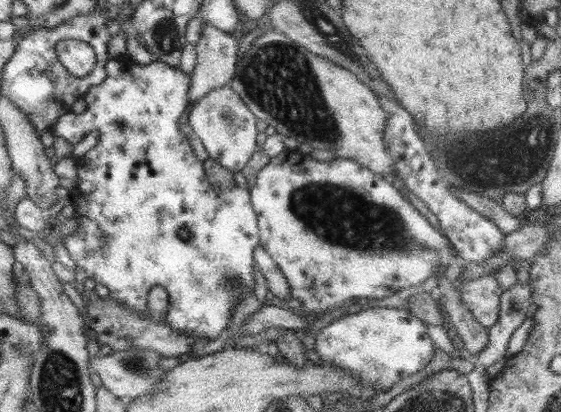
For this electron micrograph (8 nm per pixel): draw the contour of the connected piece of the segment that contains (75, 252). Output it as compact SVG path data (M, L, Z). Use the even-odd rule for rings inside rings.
M130 57L120 58L119 60L109 58L105 65L106 79L100 85L93 85L88 89L83 97L87 103L84 113L68 113L58 117L54 127L50 130L50 137L62 137L68 144L74 146L82 138L93 131L100 133L96 147L90 149L84 156L75 158L77 165L78 181L76 189L82 193L82 207L84 211L77 211L79 228L76 234L65 236L64 242L70 258L76 263L79 271L84 271L87 279L92 279L96 284L106 285L110 291L110 298L115 299L120 305L132 311L149 314L148 297L149 291L154 286L163 287L169 295L170 306L161 320L174 328L177 332L188 334L196 343L205 344L211 339L216 339L224 329L226 330L231 322L231 313L235 304L241 300L243 291L254 290L254 251L259 246L259 227L257 224L257 215L253 210L251 196L248 190L242 189L236 185L232 189L226 189L216 193L212 185L208 182L203 168L203 162L199 161L194 155L192 147L187 137L184 136L179 127L179 119L186 111L190 103L189 87L190 75L185 74L181 69L169 66L167 63L152 61L149 64L138 65ZM189 231L189 236L184 237L182 233Z

